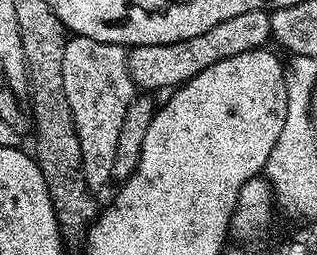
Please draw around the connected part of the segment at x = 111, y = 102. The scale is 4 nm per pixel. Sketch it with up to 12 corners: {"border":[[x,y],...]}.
{"border":[[70,35],[63,90],[83,178],[114,179],[115,148],[138,95],[120,44]]}

